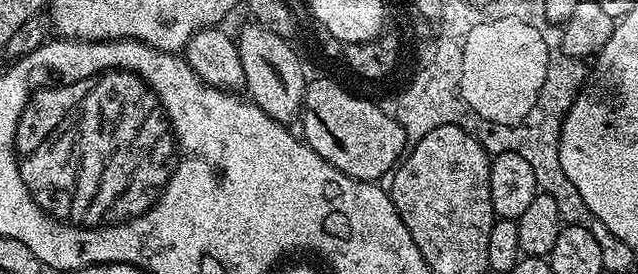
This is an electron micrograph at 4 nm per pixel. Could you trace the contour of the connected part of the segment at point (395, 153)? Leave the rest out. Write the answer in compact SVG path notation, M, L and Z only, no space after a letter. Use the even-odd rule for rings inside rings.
M327 83L313 86L311 93L303 96L302 123L303 142L308 143L322 159L329 161L329 165L354 179L379 180L400 162L408 146L403 126L396 120L383 118L374 101L362 99L359 93L345 95Z

